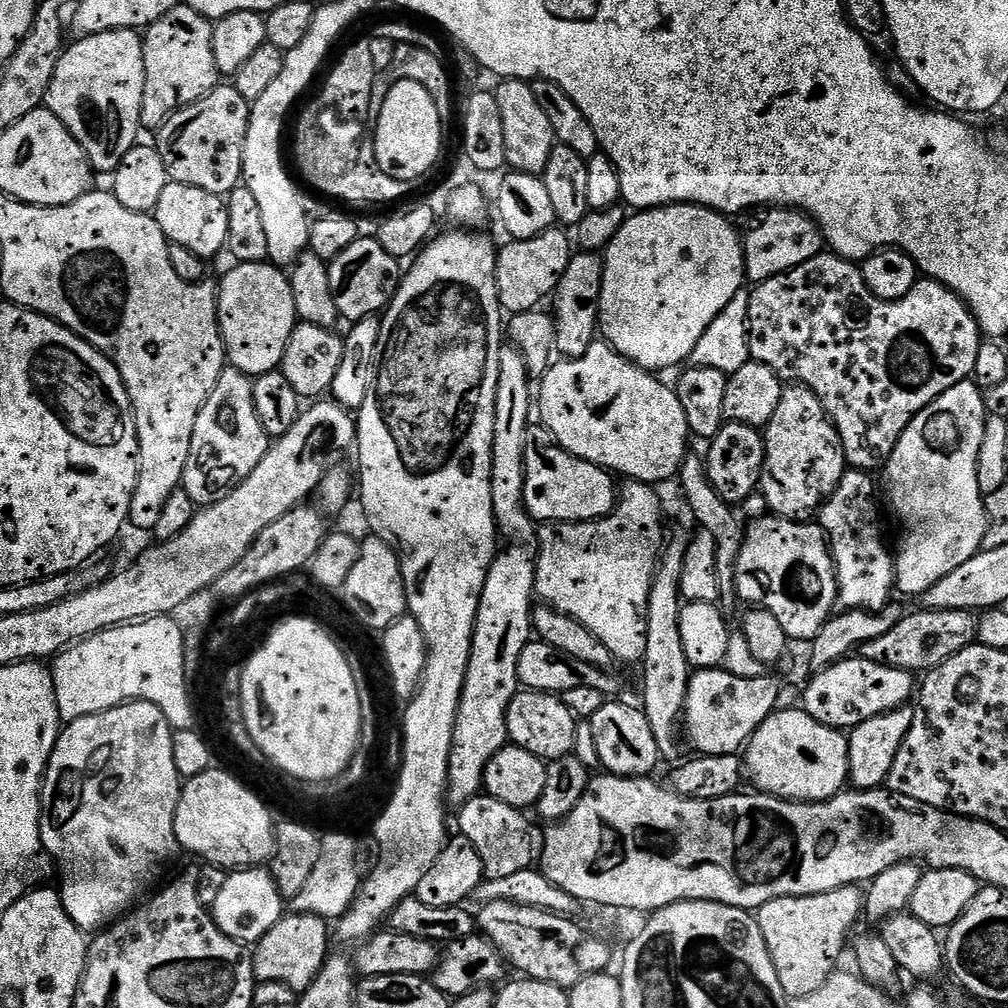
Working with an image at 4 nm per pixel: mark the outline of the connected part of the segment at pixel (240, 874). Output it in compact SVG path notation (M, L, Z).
M253 866L232 870L225 875L222 894L218 894L218 898L210 906L210 911L222 934L226 934L232 940L239 940L245 946L252 946L285 915L286 900L281 896L280 888L271 871Z

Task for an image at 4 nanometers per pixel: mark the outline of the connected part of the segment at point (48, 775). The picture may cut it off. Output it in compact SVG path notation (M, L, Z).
M131 700L128 704L119 704L117 708L65 723L60 737L56 740L52 756L48 760L48 768L44 772L44 782L40 785L40 842L43 851L49 852L60 867L60 876L64 881L58 884L58 891L64 899L64 909L85 934L99 933L105 926L111 925L125 915L145 895L143 892L155 882L156 875L164 868L164 860L171 858L172 851L177 851L174 814L180 801L182 777L174 764L173 731L166 714L162 714L162 710L158 710L156 704L145 700Z

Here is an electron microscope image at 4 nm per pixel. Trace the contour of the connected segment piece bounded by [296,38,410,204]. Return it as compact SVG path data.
M362 38L352 44L340 56L340 61L332 68L332 73L324 80L320 93L308 104L308 109L296 124L296 164L302 175L308 179L312 188L345 200L348 204L392 204L407 194L409 181L395 180L385 174L378 166L374 128L368 119L370 114L370 94L374 86L377 70L370 55L368 40Z

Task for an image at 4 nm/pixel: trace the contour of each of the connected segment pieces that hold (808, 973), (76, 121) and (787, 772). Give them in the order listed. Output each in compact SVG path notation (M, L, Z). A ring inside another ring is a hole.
M859 887L839 888L826 894L813 896L791 896L781 900L766 902L766 906L758 909L756 921L762 930L762 938L766 938L766 950L770 950L770 958L774 962L774 970L778 970L778 982L782 982L782 990L789 998L799 998L814 994L832 973L837 971L836 959L844 952L844 943L853 935L852 927L856 919L861 919L864 911L862 892Z
M115 28L102 34L81 36L65 47L62 58L54 70L54 78L48 87L46 106L70 130L70 134L82 146L86 158L97 173L115 173L126 154L138 143L136 135L142 132L142 94L146 90L146 62L144 42L139 31L131 28Z
M781 707L772 712L753 733L742 752L742 768L746 780L753 784L757 793L777 796L779 800L815 802L829 800L845 791L848 779L848 737L839 728L831 728L806 714L803 707Z

